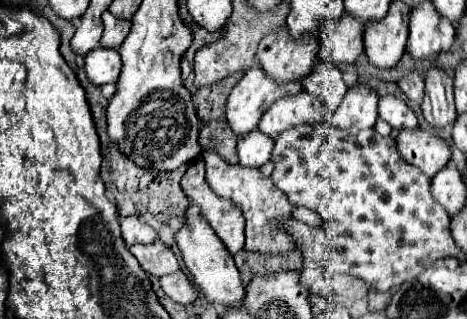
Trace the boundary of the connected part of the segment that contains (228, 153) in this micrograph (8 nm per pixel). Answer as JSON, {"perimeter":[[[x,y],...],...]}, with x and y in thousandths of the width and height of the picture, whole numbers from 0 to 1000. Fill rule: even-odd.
{"perimeter":[[[452,376],[443,395],[430,401],[426,433],[435,464],[469,476],[495,514],[507,508],[507,426],[482,376]]]}

